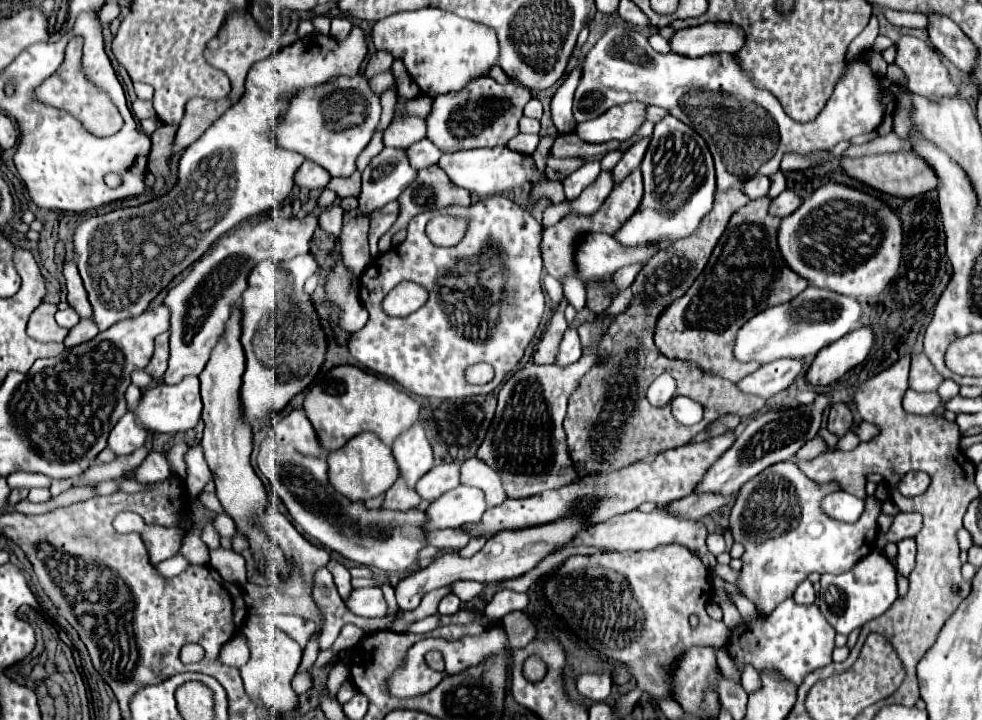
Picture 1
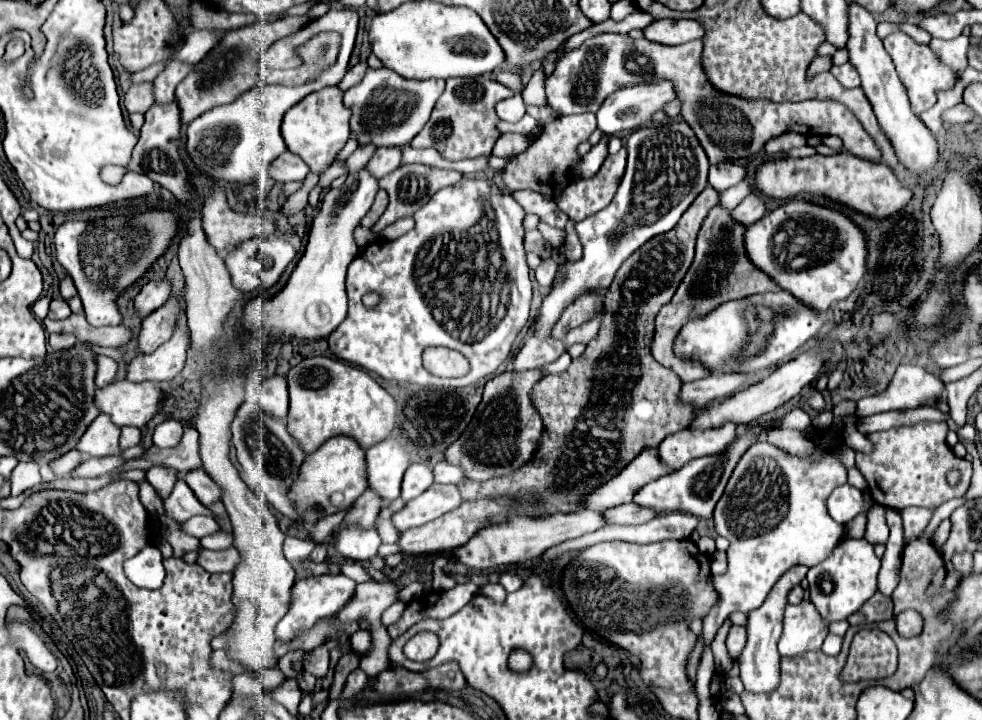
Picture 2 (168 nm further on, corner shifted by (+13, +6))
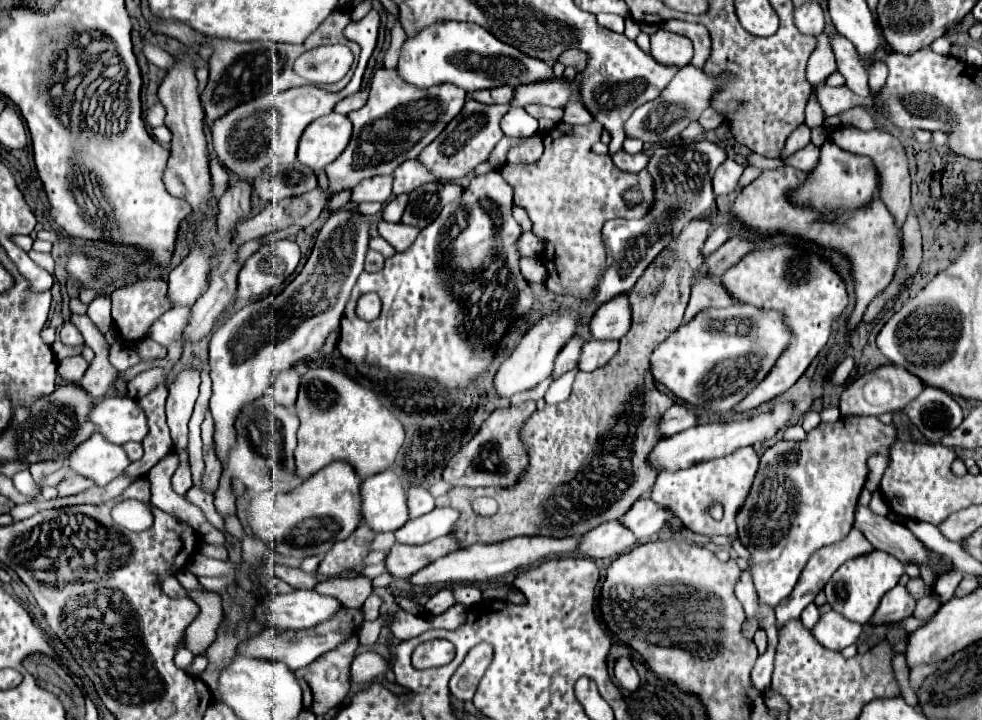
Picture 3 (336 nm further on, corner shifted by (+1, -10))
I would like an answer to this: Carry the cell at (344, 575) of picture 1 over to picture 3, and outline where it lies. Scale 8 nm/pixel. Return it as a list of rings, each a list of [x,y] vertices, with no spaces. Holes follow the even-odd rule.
[[[362,522],[344,542],[332,546],[332,550],[324,556],[324,560],[318,566],[320,574],[340,576],[342,572],[348,572],[348,570],[362,572],[366,566],[364,558],[370,552],[370,544],[374,536],[376,532],[366,522]]]

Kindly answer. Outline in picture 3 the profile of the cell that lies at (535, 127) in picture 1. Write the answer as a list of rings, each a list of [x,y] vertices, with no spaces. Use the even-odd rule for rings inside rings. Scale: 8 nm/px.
[[[512,106],[504,120],[500,122],[502,132],[508,136],[520,136],[520,138],[530,138],[538,132],[538,120],[532,118],[524,108]]]

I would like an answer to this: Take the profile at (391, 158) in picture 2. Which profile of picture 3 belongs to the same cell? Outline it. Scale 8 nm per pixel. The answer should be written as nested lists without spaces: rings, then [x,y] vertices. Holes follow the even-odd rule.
[[[372,176],[368,180],[362,180],[352,190],[352,202],[388,202],[392,196],[392,176]]]

